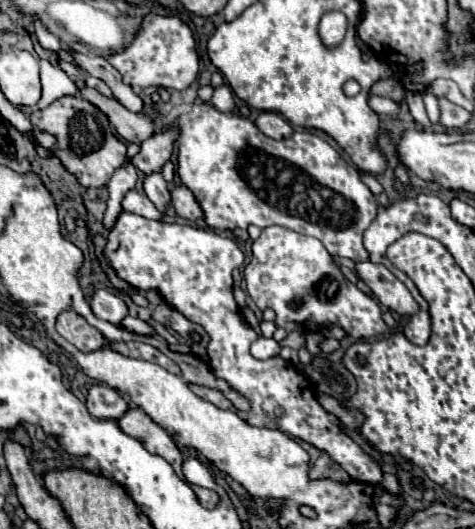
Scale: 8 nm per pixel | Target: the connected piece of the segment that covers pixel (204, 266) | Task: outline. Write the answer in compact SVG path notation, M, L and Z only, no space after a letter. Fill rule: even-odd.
M121 213L115 227L107 235L105 257L117 275L129 281L139 291L157 289L165 303L189 317L191 321L199 321L209 333L211 341L207 347L207 355L211 357L211 369L217 379L229 383L231 389L241 393L249 401L249 411L239 411L235 405L219 391L211 387L191 385L193 393L223 411L237 413L245 423L279 429L287 435L303 439L317 449L331 455L353 481L377 485L383 475L379 465L361 451L357 443L353 443L337 425L331 423L329 413L317 403L311 383L305 375L301 375L293 365L285 363L281 357L273 357L267 361L259 361L251 357L250 347L258 339L258 335L241 317L241 309L233 299L233 269L243 265L243 253L239 245L221 237L215 231L195 229L189 225L151 221L133 213Z

